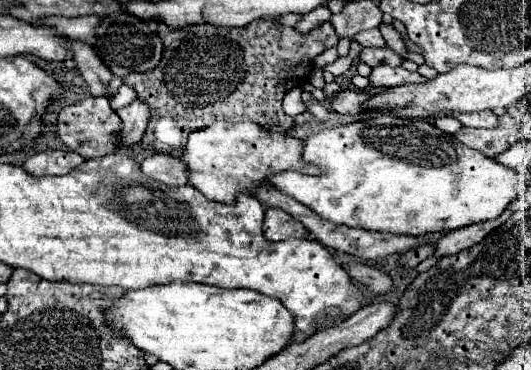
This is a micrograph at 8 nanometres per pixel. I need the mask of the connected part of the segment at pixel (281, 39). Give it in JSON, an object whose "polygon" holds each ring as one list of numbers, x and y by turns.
{"polygon":[[157,21,159,37,165,45,161,65,153,71,141,75,133,73,123,79,125,85,137,89,137,99,149,105,151,119,147,125,147,133,143,137,143,145,155,151,167,151,173,155,177,147,185,145,185,135,193,129,207,127,217,119,225,121,255,121,269,131,285,133,293,125,293,117,287,117,281,109,281,101,287,91,293,87,301,87,309,81,313,71,313,61,325,49,337,45,339,37,333,25,321,23,307,33,299,33,295,27,285,27,279,21,251,21,247,27,217,27,211,23,201,25,185,25,185,27,169,27,163,21]]}

